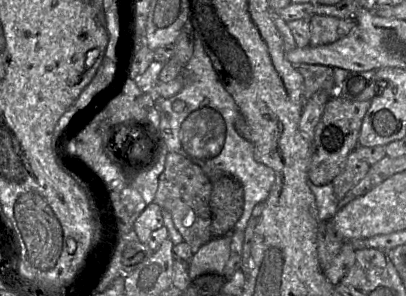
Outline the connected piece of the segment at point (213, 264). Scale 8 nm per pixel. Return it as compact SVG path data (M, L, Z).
M231 234L213 237L193 254L187 267L190 279L204 273L223 273L230 255Z

